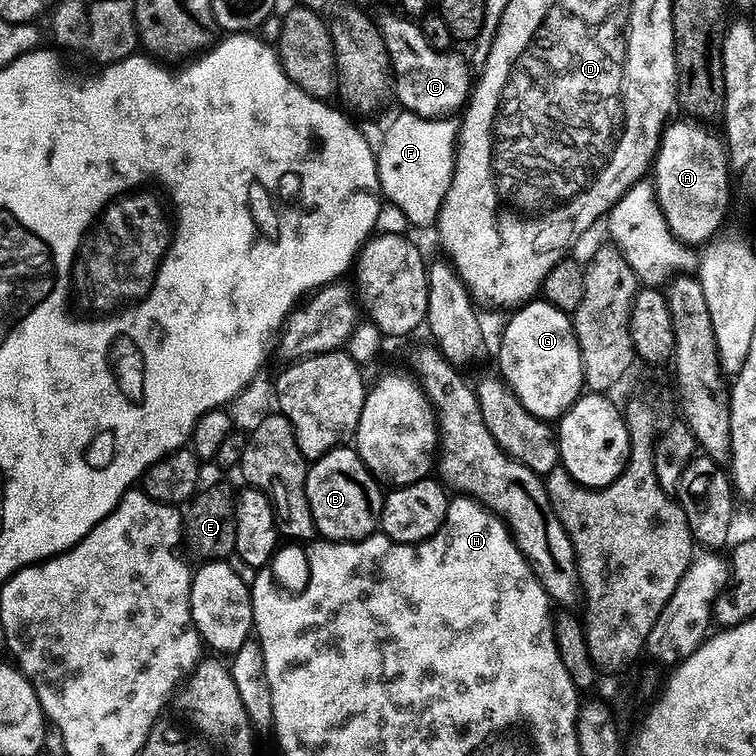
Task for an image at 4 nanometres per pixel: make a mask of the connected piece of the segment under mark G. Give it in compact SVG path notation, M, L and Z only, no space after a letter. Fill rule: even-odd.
M533 298L527 304L520 305L509 316L512 317L500 336L499 375L516 395L518 402L522 402L526 410L530 410L530 414L534 414L539 420L559 421L564 412L570 410L570 406L579 398L584 388L582 358L569 313L558 310L543 298Z

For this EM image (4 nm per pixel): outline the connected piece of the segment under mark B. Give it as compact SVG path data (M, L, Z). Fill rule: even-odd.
M341 446L322 454L317 460L311 461L306 474L306 502L310 502L310 514L316 523L317 533L323 539L337 542L364 540L377 531L380 522L380 511L384 505L385 493L380 481L375 480L370 470L362 462L355 447Z

